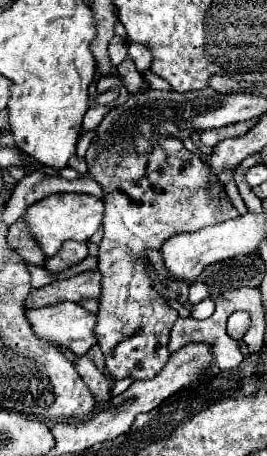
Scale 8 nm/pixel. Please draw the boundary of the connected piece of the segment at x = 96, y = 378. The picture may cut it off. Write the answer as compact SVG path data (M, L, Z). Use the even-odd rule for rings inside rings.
M88 354L76 356L74 368L76 368L76 372L82 376L82 380L86 382L86 386L90 388L90 392L94 394L94 398L96 398L98 402L110 400L110 388L112 388L112 384L110 384L108 378L104 376L104 372L98 370L96 364L88 358Z

